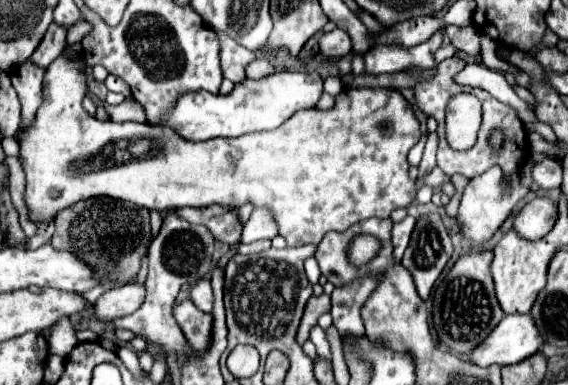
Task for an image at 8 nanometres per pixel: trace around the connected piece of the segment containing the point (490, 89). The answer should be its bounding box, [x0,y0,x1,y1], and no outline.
[456,62,536,124]

